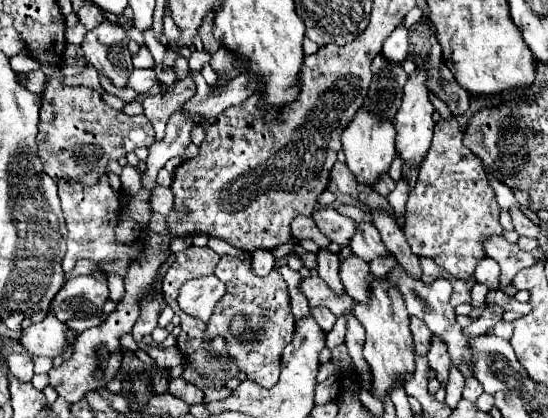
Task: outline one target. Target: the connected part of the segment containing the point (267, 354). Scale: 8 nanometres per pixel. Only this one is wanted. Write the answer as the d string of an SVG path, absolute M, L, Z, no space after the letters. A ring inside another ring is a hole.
M227 254L219 260L219 264L215 268L215 276L221 282L225 282L227 292L217 302L211 322L207 326L211 326L211 324L217 326L219 332L215 332L215 336L217 334L223 336L231 362L241 372L245 372L249 380L257 382L263 388L275 386L279 380L279 372L281 372L281 352L291 342L293 332L295 332L295 318L291 312L289 292L287 292L287 284L283 280L279 268L275 266L267 276L257 276L251 266L251 256L237 258L237 256ZM239 312L245 312L245 316L249 316L249 326L255 334L255 342L241 344L239 340L235 340L229 334L229 324L231 324L233 316L237 316Z

